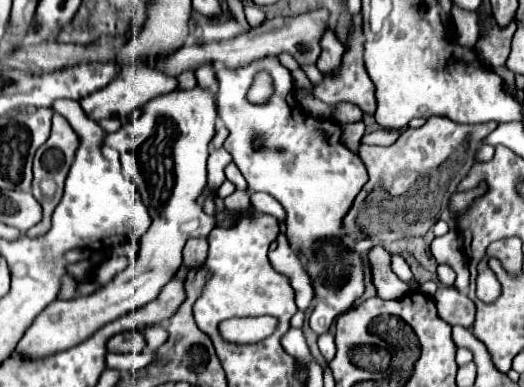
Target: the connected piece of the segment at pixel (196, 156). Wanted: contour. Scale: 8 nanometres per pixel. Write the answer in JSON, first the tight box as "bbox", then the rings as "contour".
{"bbox":[18,88,216,356],"contour":[[[200,88],[162,94],[148,100],[136,120],[106,136],[104,142],[120,152],[124,174],[138,184],[138,192],[152,216],[152,226],[140,240],[140,256],[134,266],[128,266],[92,296],[54,300],[54,304],[46,306],[20,338],[18,352],[30,352],[30,356],[62,352],[86,340],[94,328],[156,300],[162,286],[180,268],[186,240],[210,234],[216,220],[200,210],[196,198],[206,186],[208,142],[214,136],[216,120],[214,100],[210,90]]]}

